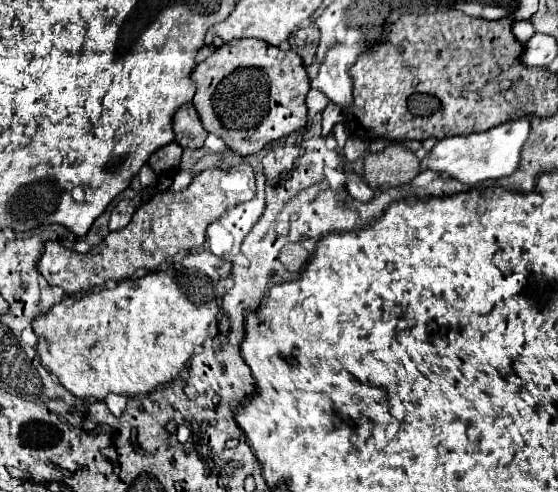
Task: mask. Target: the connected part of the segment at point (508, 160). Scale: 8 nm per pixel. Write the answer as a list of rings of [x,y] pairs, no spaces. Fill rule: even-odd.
[[[510,120],[486,132],[468,134],[468,136],[450,136],[442,138],[434,144],[434,148],[426,156],[426,168],[438,174],[446,174],[450,178],[460,180],[466,186],[480,184],[484,180],[496,180],[510,176],[520,166],[522,146],[530,134],[530,120]]]

